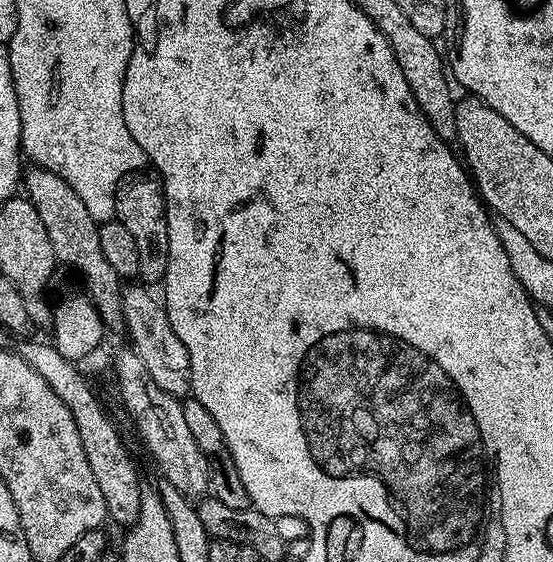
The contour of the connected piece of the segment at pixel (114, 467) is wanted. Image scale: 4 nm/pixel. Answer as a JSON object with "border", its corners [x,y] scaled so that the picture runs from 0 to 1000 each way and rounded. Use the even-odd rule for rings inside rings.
{"border":[[[52,609],[45,617],[36,617],[34,628],[56,655],[63,655],[63,662],[71,662],[78,676],[85,676],[85,683],[92,683],[92,698],[99,698],[99,705],[107,705],[107,712],[121,719],[121,733],[136,740],[136,762],[143,762],[143,783],[150,788],[157,826],[165,826],[165,847],[172,847],[172,861],[179,861],[179,875],[186,875],[192,916],[203,927],[206,922],[219,940],[239,936],[251,918],[251,897],[259,877],[255,854],[248,847],[241,815],[212,769],[210,754],[183,724],[183,715],[159,676],[139,660],[145,658],[141,646],[125,644],[114,633],[107,633],[94,612],[72,616],[67,609]]]}

